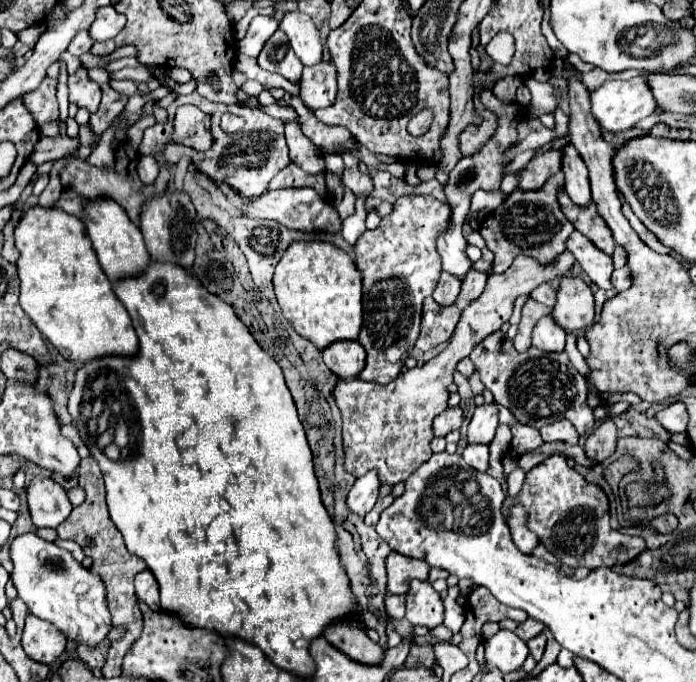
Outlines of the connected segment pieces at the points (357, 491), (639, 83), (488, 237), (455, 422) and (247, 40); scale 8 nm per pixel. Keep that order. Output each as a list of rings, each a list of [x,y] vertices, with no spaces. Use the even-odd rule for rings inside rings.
[[[374,471],[356,479],[356,483],[352,485],[352,489],[346,497],[348,509],[354,515],[358,515],[360,519],[364,519],[364,515],[374,507],[374,503],[378,499],[378,489],[380,489],[380,483],[378,483],[378,477],[374,475]]]
[[[634,77],[630,81],[606,81],[598,89],[590,93],[592,101],[592,115],[598,121],[598,125],[608,133],[620,133],[632,129],[640,119],[654,113],[656,103],[652,97],[650,87],[646,87],[646,81],[642,77]]]
[[[560,171],[560,173],[552,175],[544,183],[544,187],[538,191],[516,189],[514,193],[510,193],[504,199],[504,203],[498,209],[494,209],[482,221],[480,235],[484,237],[486,247],[496,255],[496,259],[492,263],[494,273],[504,273],[510,267],[510,263],[514,261],[514,257],[520,253],[534,257],[538,263],[546,265],[566,249],[564,243],[566,243],[570,231],[574,231],[574,225],[564,217],[564,213],[560,211],[558,201],[556,201],[556,191],[562,185],[564,185],[564,175]]]
[[[448,407],[446,411],[442,411],[436,419],[434,419],[434,425],[432,425],[432,431],[436,437],[446,437],[446,433],[454,431],[454,429],[460,429],[462,425],[462,409],[460,407]]]
[[[258,15],[252,19],[250,29],[246,33],[244,39],[238,41],[238,51],[250,57],[256,57],[260,53],[260,49],[264,47],[266,39],[278,29],[278,21],[274,17],[266,17],[266,15]]]

